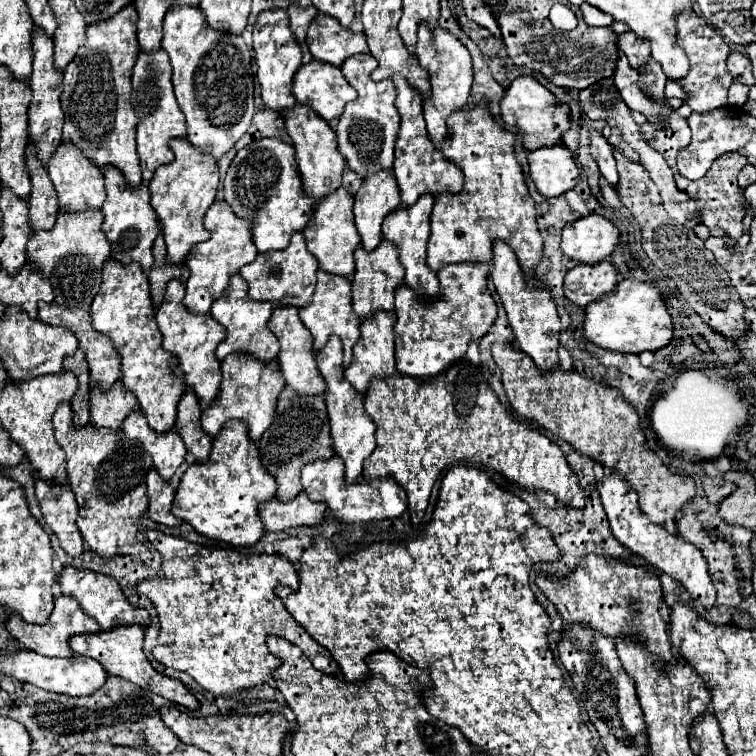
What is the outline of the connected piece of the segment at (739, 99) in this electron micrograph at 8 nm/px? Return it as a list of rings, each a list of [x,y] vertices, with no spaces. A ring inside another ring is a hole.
[[[732,83],[728,89],[728,105],[730,107],[742,107],[748,99],[748,85],[742,83]]]

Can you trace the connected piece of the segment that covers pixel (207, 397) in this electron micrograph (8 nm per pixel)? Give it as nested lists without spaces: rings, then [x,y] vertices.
[[[170,281],[166,287],[164,301],[156,313],[156,321],[158,321],[158,327],[164,337],[162,347],[178,359],[178,367],[184,375],[184,383],[196,391],[200,409],[204,409],[216,399],[218,389],[220,389],[222,373],[220,373],[220,361],[216,359],[214,351],[216,351],[218,343],[226,337],[226,331],[220,323],[216,323],[210,317],[210,313],[206,313],[206,315],[188,313],[188,309],[182,303],[182,297],[184,297],[184,285],[178,281]]]

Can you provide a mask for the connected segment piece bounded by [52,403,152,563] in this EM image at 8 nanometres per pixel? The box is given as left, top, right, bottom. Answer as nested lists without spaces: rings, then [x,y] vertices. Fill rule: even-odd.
[[[62,403],[54,413],[54,437],[60,449],[66,453],[68,463],[68,483],[76,497],[80,515],[76,519],[82,539],[90,551],[98,553],[102,559],[110,561],[118,555],[130,555],[148,561],[146,543],[132,543],[138,535],[138,523],[148,509],[146,497],[146,475],[152,469],[152,459],[148,453],[124,437],[122,431],[108,431],[96,427],[76,429],[72,425],[72,407]]]

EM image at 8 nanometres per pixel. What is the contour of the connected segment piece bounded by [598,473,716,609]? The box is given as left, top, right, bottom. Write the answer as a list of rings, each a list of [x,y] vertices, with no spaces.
[[[608,473],[600,483],[598,483],[598,493],[600,493],[600,501],[602,507],[608,515],[610,521],[610,531],[614,535],[614,539],[624,545],[628,551],[632,551],[634,555],[640,555],[642,559],[646,559],[652,567],[660,569],[662,573],[670,575],[672,579],[680,581],[686,591],[692,595],[694,601],[698,601],[704,609],[712,609],[714,599],[716,599],[716,589],[710,581],[708,575],[708,565],[700,553],[700,549],[696,549],[692,543],[680,539],[678,535],[670,535],[664,527],[654,525],[638,507],[638,495],[636,491],[624,483],[624,479],[616,473]]]

